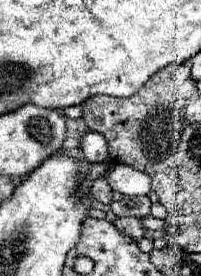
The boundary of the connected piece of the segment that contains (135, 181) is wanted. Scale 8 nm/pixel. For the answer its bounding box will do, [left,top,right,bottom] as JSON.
[106,164,150,196]

